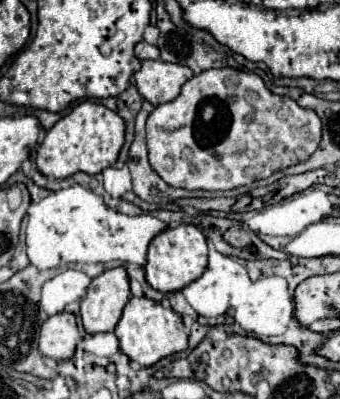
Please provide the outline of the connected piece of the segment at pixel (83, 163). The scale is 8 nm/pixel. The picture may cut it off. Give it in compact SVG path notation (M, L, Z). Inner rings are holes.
M85 100L77 104L67 116L63 116L51 130L47 130L45 140L37 150L35 164L37 170L49 178L65 180L77 172L93 176L115 164L123 140L125 140L125 122L119 118L119 114L105 108L103 104Z

